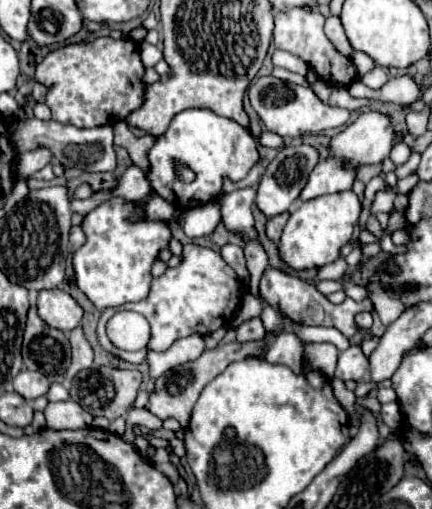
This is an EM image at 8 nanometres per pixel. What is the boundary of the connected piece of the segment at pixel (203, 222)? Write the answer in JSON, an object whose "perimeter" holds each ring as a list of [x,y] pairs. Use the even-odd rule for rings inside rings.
{"perimeter":[[[209,203],[197,209],[187,209],[183,223],[184,233],[191,239],[211,235],[219,225],[219,203]]]}

